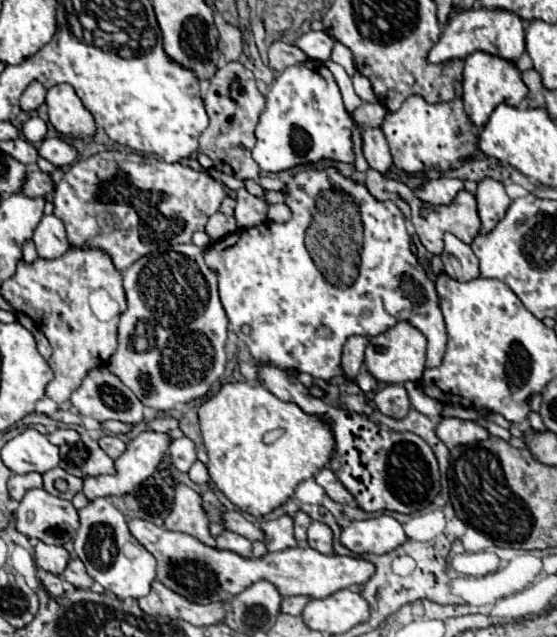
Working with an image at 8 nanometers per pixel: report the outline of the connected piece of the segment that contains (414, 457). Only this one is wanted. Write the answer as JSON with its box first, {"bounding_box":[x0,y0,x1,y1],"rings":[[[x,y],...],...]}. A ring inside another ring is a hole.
{"bounding_box":[258,364,440,514],"rings":[[[258,364],[258,372],[262,376],[262,384],[280,400],[298,404],[306,414],[320,416],[332,430],[334,436],[334,454],[330,460],[332,472],[342,480],[346,490],[356,498],[358,508],[364,512],[402,512],[414,514],[426,508],[436,494],[440,492],[440,474],[438,462],[430,446],[412,432],[394,432],[390,428],[382,428],[360,416],[358,412],[332,408],[320,398],[310,398],[308,388],[286,370]]]}

